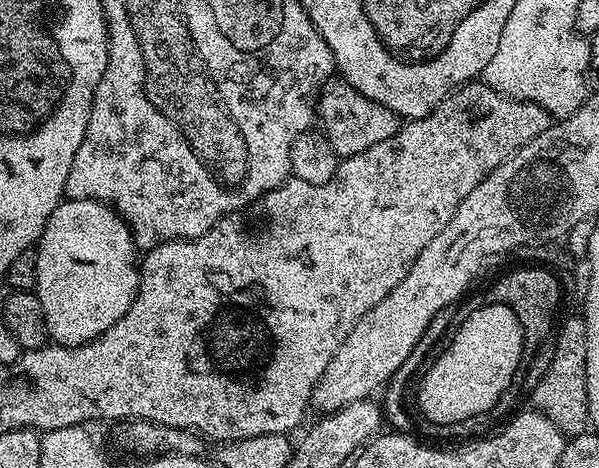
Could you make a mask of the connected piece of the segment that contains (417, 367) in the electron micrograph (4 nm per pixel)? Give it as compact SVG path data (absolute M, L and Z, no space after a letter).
M468 300L446 304L446 308L442 308L442 312L438 312L438 316L434 316L434 320L430 320L426 332L422 332L422 340L418 340L418 344L414 346L410 356L406 357L402 366L387 382L386 389L383 391L385 394L384 402L382 401L382 414L387 425L389 422L392 425L389 427L395 433L415 436L420 440L432 440L432 437L436 437L435 441L440 444L460 444L465 441L460 434L448 434L450 424L434 424L430 420L426 420L424 413L420 411L420 405L416 403L416 397L426 372L430 372L434 360L438 360L438 356L442 356L445 348L452 343L454 332L458 332L458 328L462 328L462 320L466 320L466 316L470 316L473 309L473 303L468 303Z

